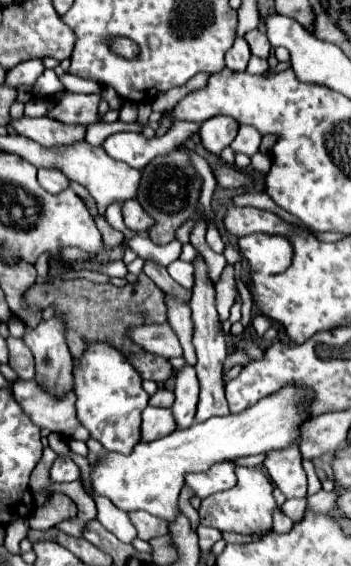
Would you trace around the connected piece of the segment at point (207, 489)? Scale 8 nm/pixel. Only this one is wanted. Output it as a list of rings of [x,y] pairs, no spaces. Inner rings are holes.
[[[217,463],[215,467],[211,467],[211,471],[207,473],[189,473],[185,477],[185,485],[201,499],[219,493],[219,491],[227,491],[231,487],[235,487],[237,477],[233,473],[235,463]]]

